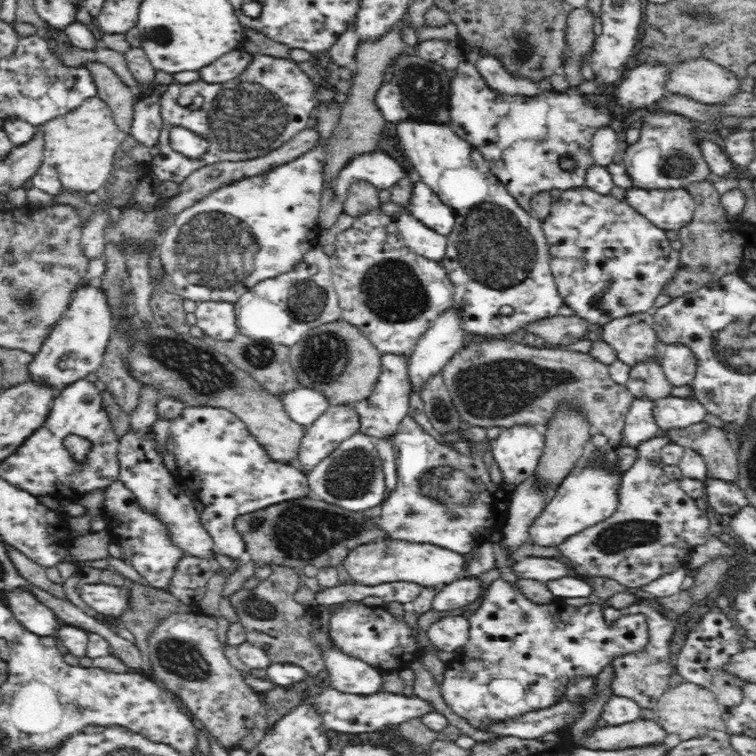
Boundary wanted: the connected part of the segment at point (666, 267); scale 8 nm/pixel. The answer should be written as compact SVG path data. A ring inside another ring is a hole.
M586 185L562 192L542 223L549 245L550 271L557 290L565 305L570 306L576 315L589 319L593 326L636 313L651 312L663 284L674 276L679 266L679 250L670 247L664 230L654 226L624 201L610 194L598 194Z

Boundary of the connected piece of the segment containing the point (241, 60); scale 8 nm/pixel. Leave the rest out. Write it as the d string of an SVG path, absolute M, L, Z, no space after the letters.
M236 49L228 54L224 54L222 58L218 58L218 62L214 62L214 66L206 66L206 70L202 68L197 71L200 75L200 79L204 82L228 82L241 72L244 72L254 58L254 54Z

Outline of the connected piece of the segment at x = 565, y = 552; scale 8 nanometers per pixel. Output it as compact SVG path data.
M658 435L649 441L641 442L637 446L638 458L635 459L630 470L623 474L623 480L619 484L619 506L616 508L615 514L612 514L609 519L599 522L598 525L582 530L577 536L570 537L561 546L560 554L566 558L564 562L568 566L574 566L576 575L590 576L590 578L604 576L628 588L638 588L650 582L646 576L646 566L652 566L652 562L658 564L658 562L666 560L666 566L668 566L668 562L672 562L674 568L668 566L668 570L666 570L666 574L668 574L685 565L690 551L695 547L707 543L710 534L707 513L696 506L695 500L686 495L681 486L666 477L662 467L661 450L670 444L673 442L668 435Z

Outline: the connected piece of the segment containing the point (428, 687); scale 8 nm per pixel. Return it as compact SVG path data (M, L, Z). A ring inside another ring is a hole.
M421 657L413 661L409 666L415 673L415 680L413 681L414 694L429 702L431 708L442 713L447 719L449 724L459 728L464 735L471 736L476 742L495 741L499 739L493 732L477 729L468 724L466 719L459 717L444 701L439 686L435 682L433 674L424 668Z

